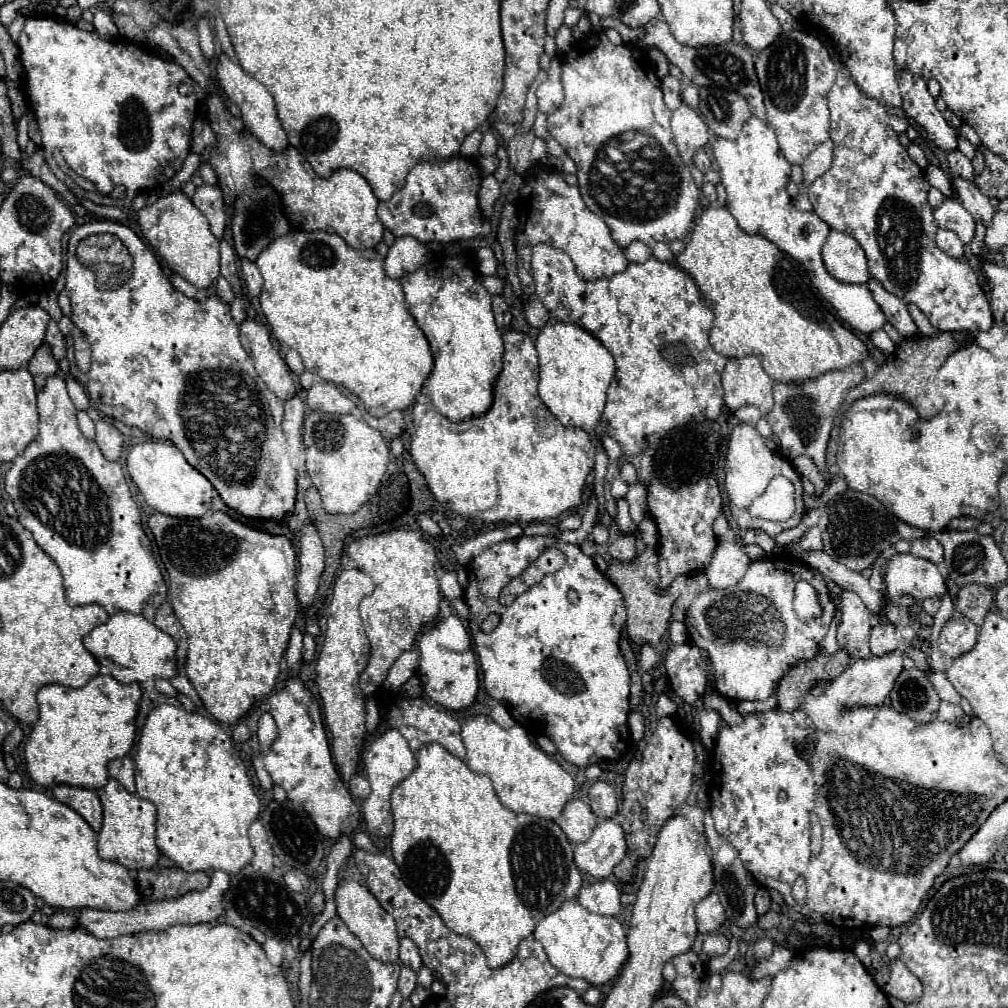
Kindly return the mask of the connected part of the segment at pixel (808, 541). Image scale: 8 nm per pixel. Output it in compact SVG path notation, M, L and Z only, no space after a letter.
M810 527L806 531L806 535L800 539L800 547L802 549L822 549L822 537L818 527Z

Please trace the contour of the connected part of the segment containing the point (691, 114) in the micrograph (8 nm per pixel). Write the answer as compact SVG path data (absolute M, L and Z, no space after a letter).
M684 101L672 111L672 131L682 157L692 157L708 143L708 127L702 115Z

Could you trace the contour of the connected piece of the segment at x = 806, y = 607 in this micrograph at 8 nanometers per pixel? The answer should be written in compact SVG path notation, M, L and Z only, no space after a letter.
M800 581L796 585L794 607L796 607L796 613L820 613L816 591L806 581Z

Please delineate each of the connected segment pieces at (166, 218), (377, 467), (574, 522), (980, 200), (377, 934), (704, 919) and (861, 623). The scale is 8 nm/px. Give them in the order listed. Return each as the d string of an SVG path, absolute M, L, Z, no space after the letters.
M184 191L160 197L156 203L140 209L138 223L147 243L168 263L172 271L186 277L196 287L208 287L218 277L218 239L210 233L208 219L202 215Z
M308 413L304 419L304 455L310 481L320 491L328 513L354 513L376 493L388 467L388 445L384 437L352 413Z
M570 513L566 519L560 519L560 521L556 521L556 527L560 529L560 531L564 531L564 529L576 529L578 525L580 525L580 513Z
M950 175L952 179L952 187L958 193L958 197L962 199L962 205L970 211L972 217L978 217L978 221L988 223L990 217L994 215L994 205L992 201L982 195L982 191L970 181L970 179L962 179L960 175Z
M354 879L340 881L336 887L336 893L334 893L334 901L338 907L338 917L346 923L348 931L360 939L360 943L370 951L370 955L374 955L376 959L382 959L382 961L398 961L396 923L392 919L392 915L382 909L378 899L368 891L366 885L358 883Z
M710 893L696 905L698 933L714 933L722 921L724 921L724 909L716 893Z
M840 589L840 593L830 591L830 601L838 609L838 627L836 627L836 641L840 647L846 647L852 657L868 657L868 637L872 625L870 609L862 603L862 599L850 591Z

